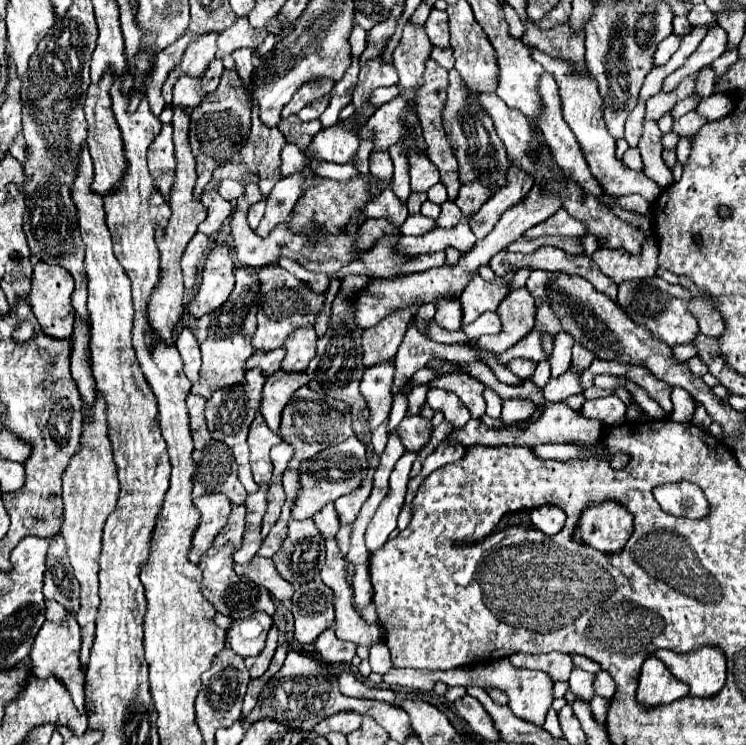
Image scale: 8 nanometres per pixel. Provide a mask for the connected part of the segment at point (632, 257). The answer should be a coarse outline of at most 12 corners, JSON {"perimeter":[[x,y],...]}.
{"perimeter":[[646,238],[640,254],[600,248],[592,254],[616,284],[656,276],[658,242]]}

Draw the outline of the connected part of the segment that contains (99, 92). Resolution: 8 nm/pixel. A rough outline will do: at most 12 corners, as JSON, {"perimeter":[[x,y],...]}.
{"perimeter":[[102,74],[86,92],[92,192],[106,196],[124,176],[126,160]]}

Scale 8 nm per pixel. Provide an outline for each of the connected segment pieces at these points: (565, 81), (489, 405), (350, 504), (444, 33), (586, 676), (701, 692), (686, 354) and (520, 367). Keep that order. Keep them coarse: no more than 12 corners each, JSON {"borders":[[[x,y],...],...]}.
{"borders":[[[532,50],[560,86],[564,120],[600,186],[658,200],[662,188],[626,168],[588,68]],[[486,386],[486,414],[492,418],[500,416],[502,398]],[[370,452],[368,476],[358,490],[334,502],[340,526],[352,524],[368,496],[368,486],[378,466]],[[432,10],[424,24],[430,40],[438,48],[448,44],[446,12]],[[574,668],[570,690],[588,700],[594,696],[594,674]],[[720,648],[658,650],[690,696],[716,696],[726,680]],[[694,344],[674,346],[674,356],[678,360],[690,360],[698,354]],[[515,358],[506,367],[520,379],[530,378],[537,363]]]}

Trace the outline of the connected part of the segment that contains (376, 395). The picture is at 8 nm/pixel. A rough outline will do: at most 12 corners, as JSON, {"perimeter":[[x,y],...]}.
{"perimeter":[[394,366],[364,370],[360,392],[378,428],[392,408]]}

